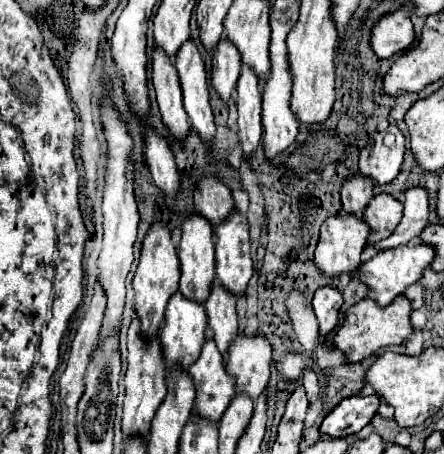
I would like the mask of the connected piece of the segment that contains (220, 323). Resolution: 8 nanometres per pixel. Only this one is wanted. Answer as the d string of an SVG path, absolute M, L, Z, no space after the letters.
M212 285L210 297L206 299L208 323L214 329L214 341L222 355L228 353L232 339L238 335L238 319L236 319L236 297L232 293L224 293L220 285Z

